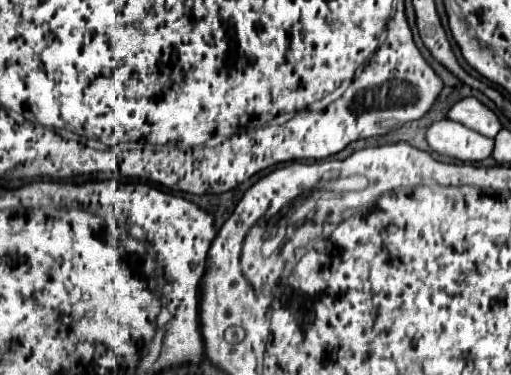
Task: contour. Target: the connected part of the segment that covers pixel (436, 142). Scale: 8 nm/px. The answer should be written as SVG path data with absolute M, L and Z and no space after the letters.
M443 119L443 121L437 121L433 123L427 133L425 133L425 141L427 145L443 155L443 157L449 157L449 159L455 159L455 161L461 161L461 163L479 163L483 159L487 159L493 151L493 139L489 137L483 137L483 135L477 135L475 131L463 127L461 123L455 123L455 121L449 121L449 119Z

